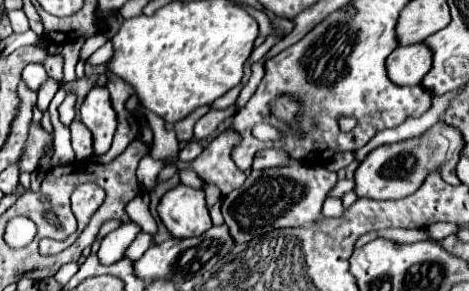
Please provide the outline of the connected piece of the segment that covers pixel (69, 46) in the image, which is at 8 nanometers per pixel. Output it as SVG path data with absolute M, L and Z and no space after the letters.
M79 37L63 46L61 56L64 58L64 76L62 80L73 81L76 78L75 66L79 61L79 53L86 39Z

